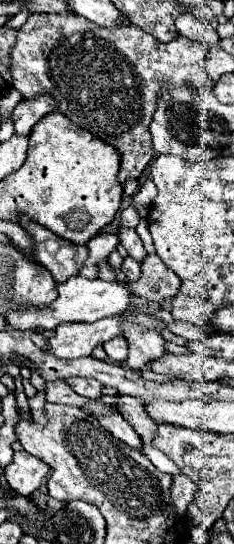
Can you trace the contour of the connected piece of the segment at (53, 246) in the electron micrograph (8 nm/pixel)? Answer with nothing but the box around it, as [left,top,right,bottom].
[23,219,89,283]

